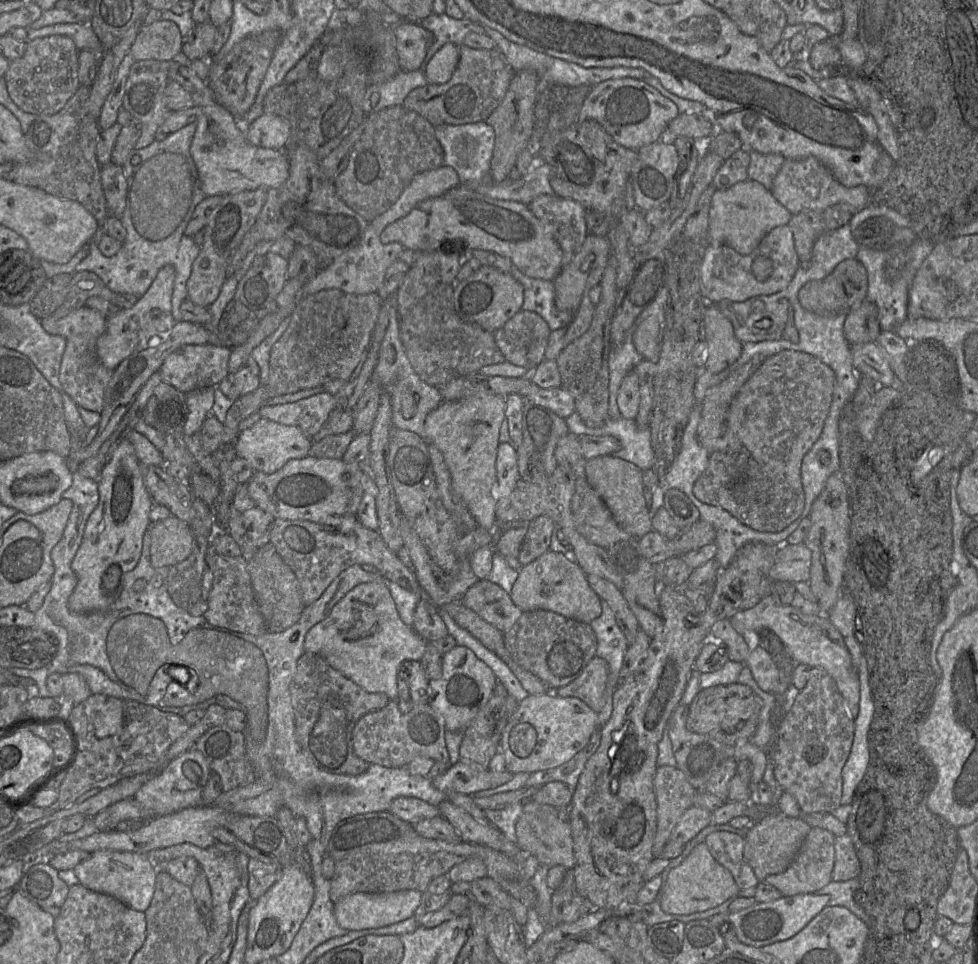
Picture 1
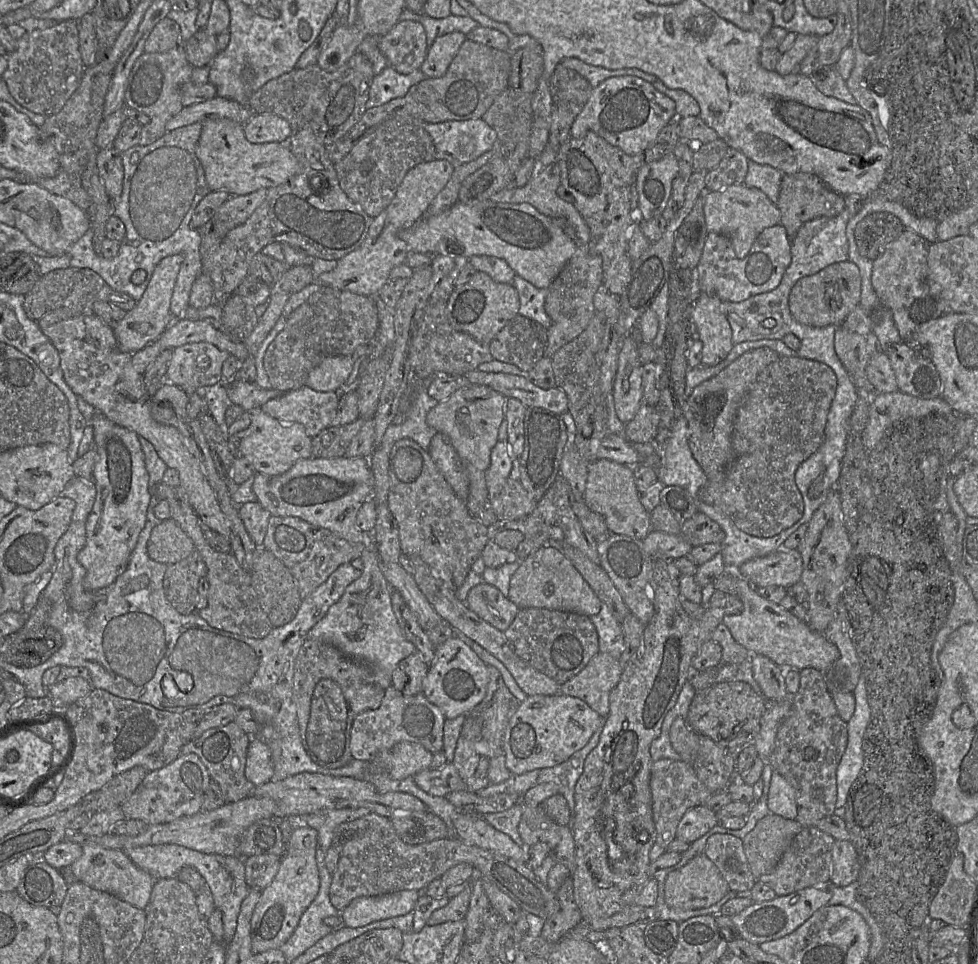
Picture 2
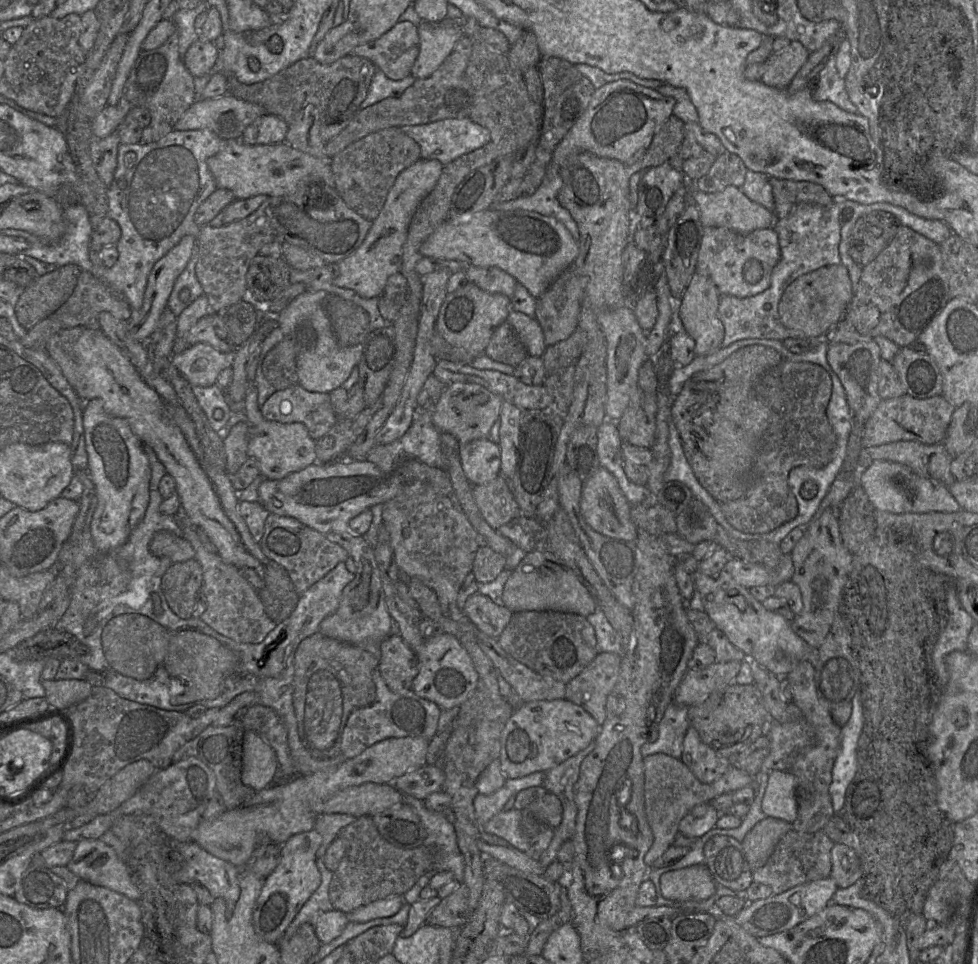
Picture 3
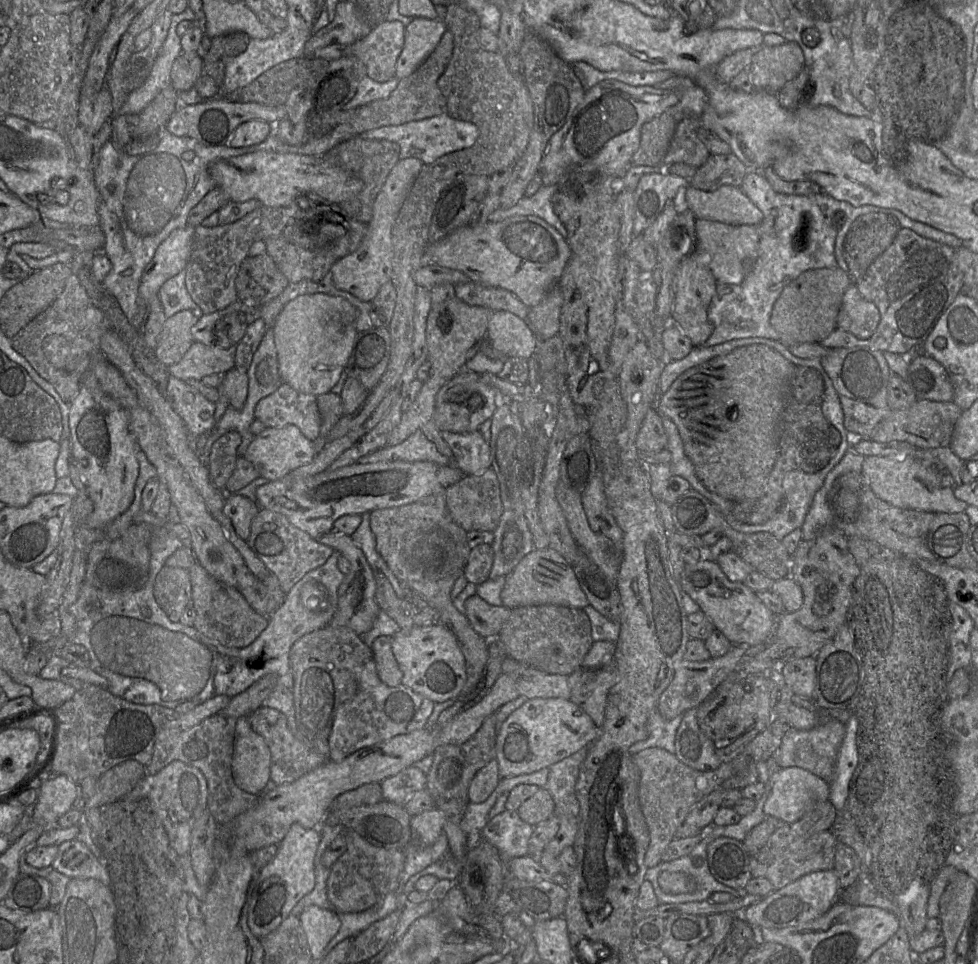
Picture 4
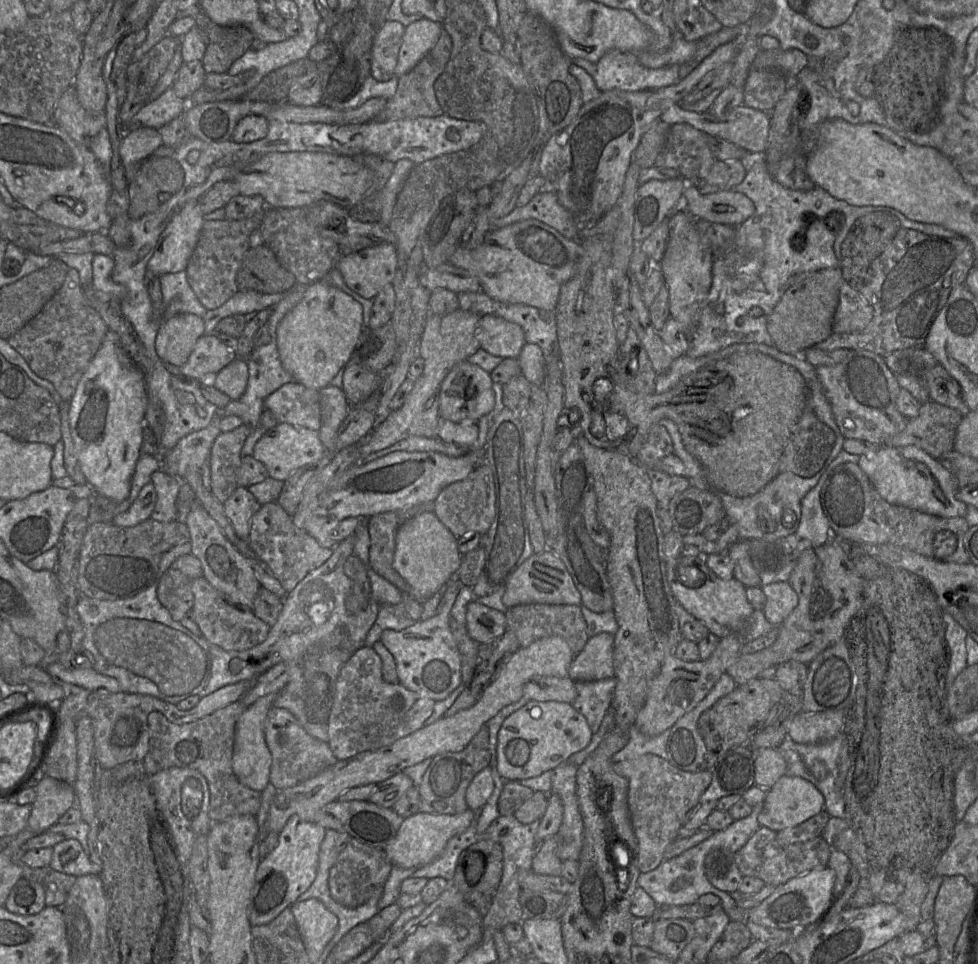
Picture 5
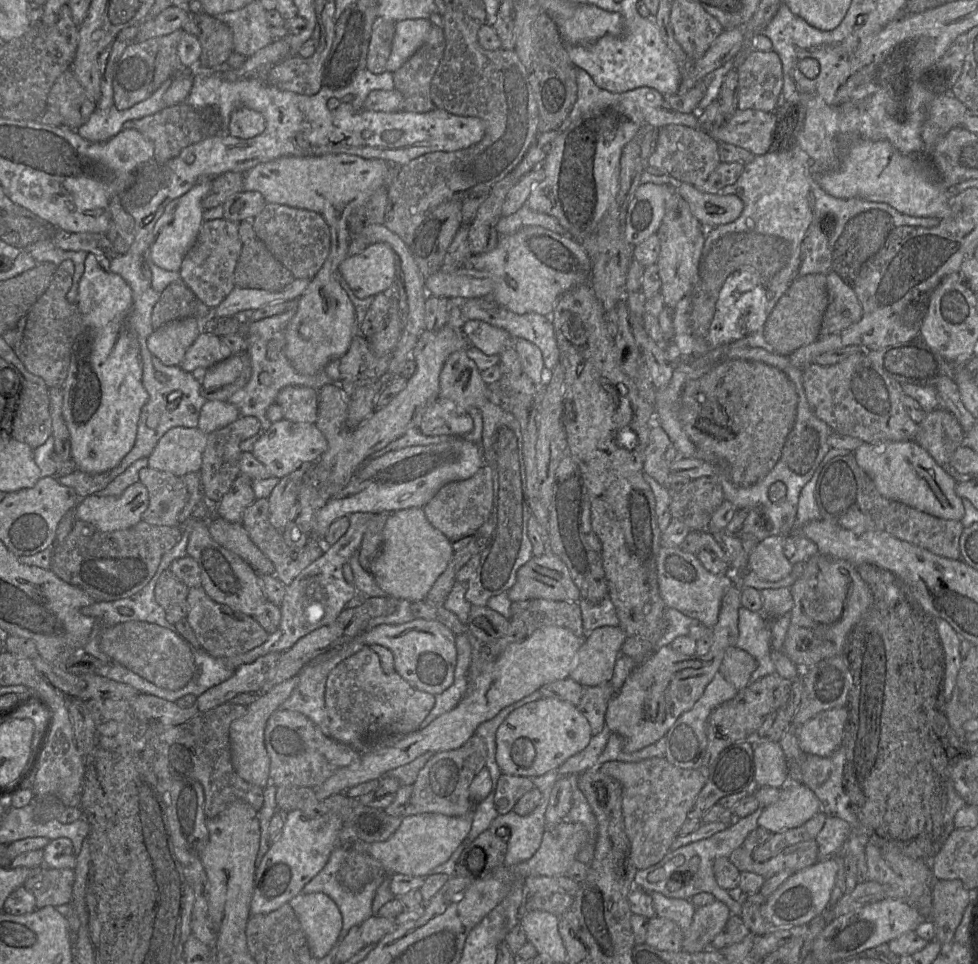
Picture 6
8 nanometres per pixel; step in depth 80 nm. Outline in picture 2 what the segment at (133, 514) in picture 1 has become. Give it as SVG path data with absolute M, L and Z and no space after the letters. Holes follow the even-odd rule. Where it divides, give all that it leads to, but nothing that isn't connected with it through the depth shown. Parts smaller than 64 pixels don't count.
M95 412L89 424L93 429L93 447L96 450L93 467L96 500L86 522L86 543L78 553L77 559L86 570L83 581L85 590L95 592L111 585L125 571L139 535L145 527L152 495L139 436L112 422L100 412Z

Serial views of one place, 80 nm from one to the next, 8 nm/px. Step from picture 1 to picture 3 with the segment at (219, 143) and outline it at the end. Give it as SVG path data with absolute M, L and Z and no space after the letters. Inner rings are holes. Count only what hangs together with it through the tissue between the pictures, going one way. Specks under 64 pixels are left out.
M227 139L225 145L208 159L207 164L218 187L232 191L236 199L247 199L259 194L283 196L293 193L301 180L321 180L335 187L331 162L294 149L286 142L249 145L240 139Z

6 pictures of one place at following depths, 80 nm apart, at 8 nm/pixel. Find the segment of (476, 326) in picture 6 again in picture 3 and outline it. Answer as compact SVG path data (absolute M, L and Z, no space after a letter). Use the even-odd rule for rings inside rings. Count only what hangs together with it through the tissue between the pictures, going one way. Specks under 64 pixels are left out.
M512 309L505 322L514 328L529 355L541 356L545 353L548 344L543 329L535 317Z

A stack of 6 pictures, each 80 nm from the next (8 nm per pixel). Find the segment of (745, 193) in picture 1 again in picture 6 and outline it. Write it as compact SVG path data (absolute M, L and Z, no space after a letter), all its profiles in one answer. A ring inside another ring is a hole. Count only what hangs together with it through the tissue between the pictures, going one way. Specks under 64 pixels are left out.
M681 182L676 191L706 228L731 223L740 217L744 209L743 201L736 195L701 192L687 182Z

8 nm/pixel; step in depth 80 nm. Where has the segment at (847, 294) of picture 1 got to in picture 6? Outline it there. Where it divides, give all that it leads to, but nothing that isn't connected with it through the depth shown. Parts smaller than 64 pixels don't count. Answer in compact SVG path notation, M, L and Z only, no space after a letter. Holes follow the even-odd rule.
M808 274L795 280L781 296L764 325L764 337L770 350L781 356L789 356L816 341L827 306L826 274Z

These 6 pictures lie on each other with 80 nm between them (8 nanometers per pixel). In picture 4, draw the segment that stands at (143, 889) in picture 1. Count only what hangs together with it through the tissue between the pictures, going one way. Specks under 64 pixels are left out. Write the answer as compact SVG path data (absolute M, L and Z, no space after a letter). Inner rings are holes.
M73 839L59 845L51 866L71 879L92 878L110 886L107 868L80 840Z

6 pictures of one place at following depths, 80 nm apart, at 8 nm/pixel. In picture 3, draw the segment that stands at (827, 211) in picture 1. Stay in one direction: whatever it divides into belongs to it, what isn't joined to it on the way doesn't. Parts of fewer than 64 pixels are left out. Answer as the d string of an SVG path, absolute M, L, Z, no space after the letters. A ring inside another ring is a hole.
M770 177L777 218L786 217L797 204L830 206L835 199L819 184Z

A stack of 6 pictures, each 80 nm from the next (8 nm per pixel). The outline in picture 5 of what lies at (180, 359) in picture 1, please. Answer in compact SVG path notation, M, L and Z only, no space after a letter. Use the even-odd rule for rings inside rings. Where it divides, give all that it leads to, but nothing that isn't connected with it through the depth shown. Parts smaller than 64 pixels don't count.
M204 334L180 370L187 377L199 379L206 373L218 373L237 357L237 352L226 346L216 334Z

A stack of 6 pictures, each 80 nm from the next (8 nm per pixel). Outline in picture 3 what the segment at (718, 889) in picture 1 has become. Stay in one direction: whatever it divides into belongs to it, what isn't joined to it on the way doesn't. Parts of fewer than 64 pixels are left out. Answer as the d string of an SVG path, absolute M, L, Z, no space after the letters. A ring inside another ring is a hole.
M705 864L664 873L660 883L663 895L674 901L706 900L717 889L717 883Z

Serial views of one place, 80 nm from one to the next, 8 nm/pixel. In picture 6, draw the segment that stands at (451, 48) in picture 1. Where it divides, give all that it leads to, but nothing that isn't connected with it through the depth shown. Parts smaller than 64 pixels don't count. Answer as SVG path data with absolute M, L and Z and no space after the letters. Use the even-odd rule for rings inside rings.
M430 19L395 22L395 35L386 69L394 73L424 44L433 26Z

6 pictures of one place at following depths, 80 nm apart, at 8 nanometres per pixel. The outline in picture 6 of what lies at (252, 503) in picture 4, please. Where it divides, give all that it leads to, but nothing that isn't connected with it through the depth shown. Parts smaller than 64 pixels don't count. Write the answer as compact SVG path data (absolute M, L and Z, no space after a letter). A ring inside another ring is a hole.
M239 474L229 492L216 505L216 515L232 523L242 523L243 513L255 500L253 480Z

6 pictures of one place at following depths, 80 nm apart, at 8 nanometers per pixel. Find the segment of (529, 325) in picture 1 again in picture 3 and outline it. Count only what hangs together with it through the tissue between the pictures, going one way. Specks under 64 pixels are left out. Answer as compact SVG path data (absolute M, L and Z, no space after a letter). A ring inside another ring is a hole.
M504 322L495 330L485 353L496 361L515 367L529 355L514 328L508 322Z

